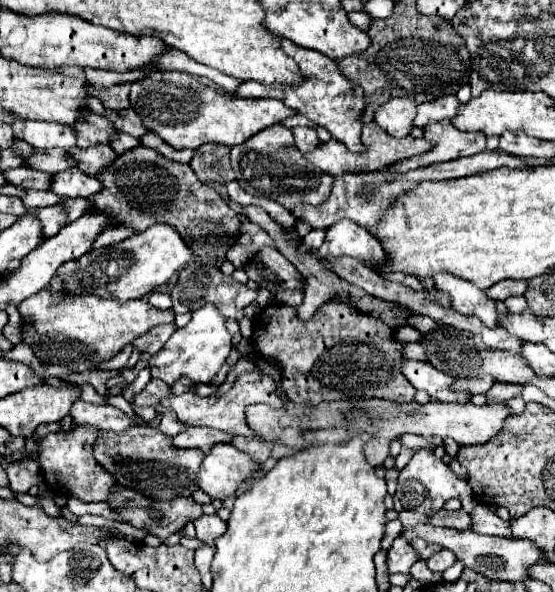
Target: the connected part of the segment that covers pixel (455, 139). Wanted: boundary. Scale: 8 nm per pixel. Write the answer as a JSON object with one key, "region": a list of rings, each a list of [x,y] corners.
{"region":[[[441,121],[441,123],[429,123],[425,127],[425,139],[433,143],[433,149],[417,159],[405,159],[397,165],[393,165],[393,171],[405,173],[413,171],[431,163],[441,163],[441,161],[453,161],[459,157],[469,157],[475,153],[481,153],[487,149],[487,137],[485,133],[469,133],[457,129],[451,121]]]}

